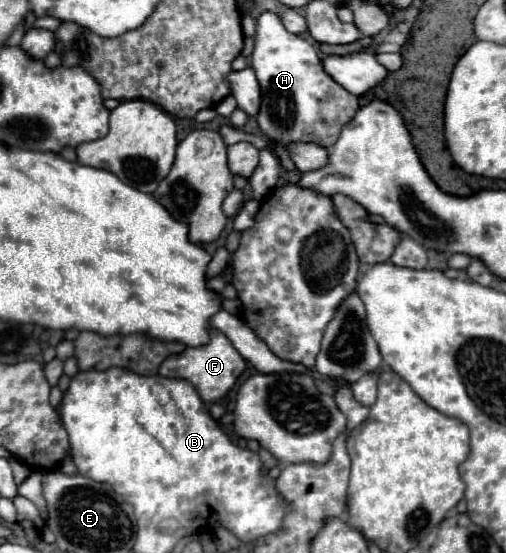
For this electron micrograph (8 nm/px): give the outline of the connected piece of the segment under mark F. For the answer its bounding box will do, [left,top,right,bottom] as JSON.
[159,328,245,404]

